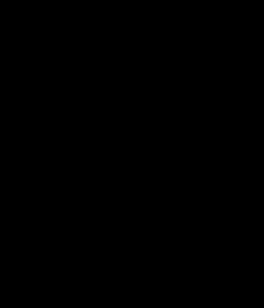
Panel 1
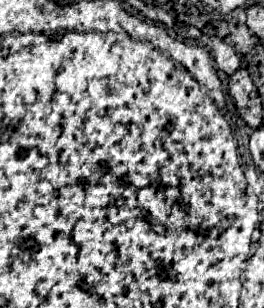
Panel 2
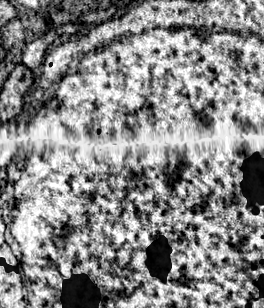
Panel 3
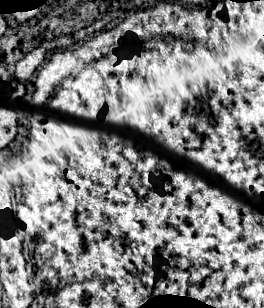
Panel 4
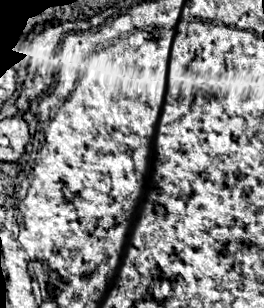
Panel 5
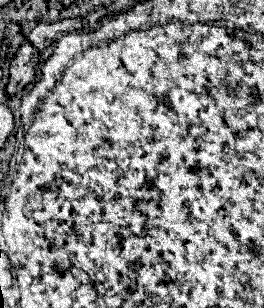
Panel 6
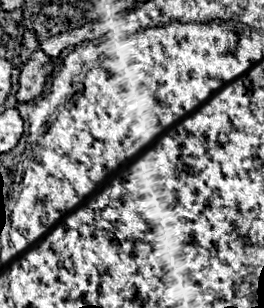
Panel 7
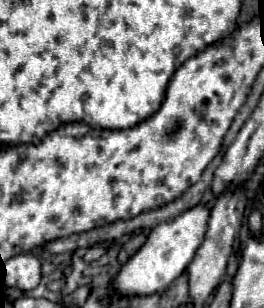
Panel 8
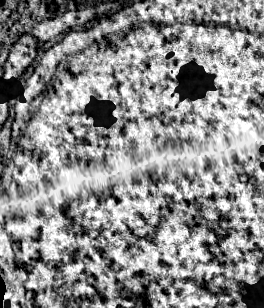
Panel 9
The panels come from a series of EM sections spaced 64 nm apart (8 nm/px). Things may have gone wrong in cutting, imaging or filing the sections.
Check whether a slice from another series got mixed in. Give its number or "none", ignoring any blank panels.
8

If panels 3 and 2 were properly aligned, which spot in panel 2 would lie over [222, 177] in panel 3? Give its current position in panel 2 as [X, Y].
[45, 177]

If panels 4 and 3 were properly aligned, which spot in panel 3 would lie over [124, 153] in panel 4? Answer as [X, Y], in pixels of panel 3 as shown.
[114, 174]

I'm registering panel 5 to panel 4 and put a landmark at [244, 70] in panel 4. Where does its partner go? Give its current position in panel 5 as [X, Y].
[230, 52]

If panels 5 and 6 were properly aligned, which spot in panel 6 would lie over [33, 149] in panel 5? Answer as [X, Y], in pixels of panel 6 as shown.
[18, 144]

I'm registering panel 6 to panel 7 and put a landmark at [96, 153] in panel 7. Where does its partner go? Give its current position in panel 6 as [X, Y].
[81, 135]

